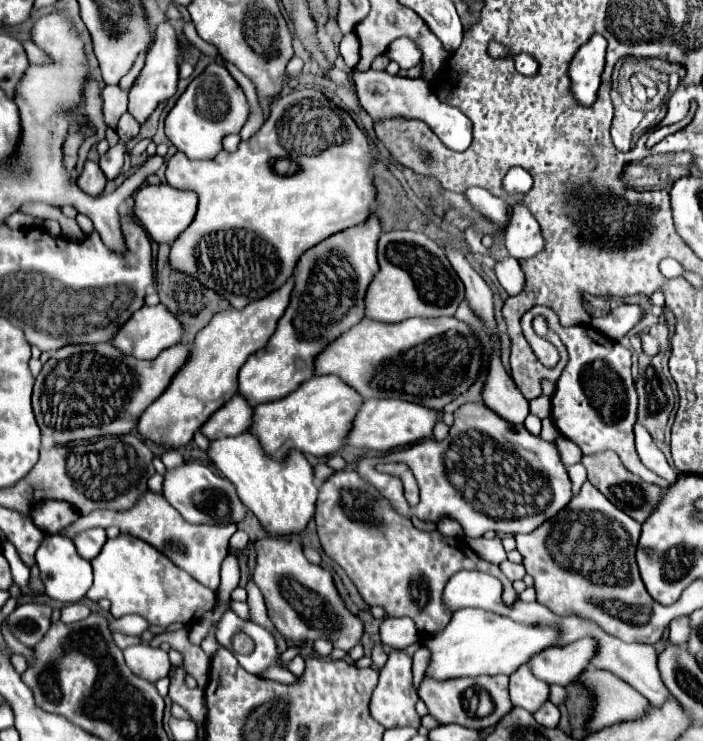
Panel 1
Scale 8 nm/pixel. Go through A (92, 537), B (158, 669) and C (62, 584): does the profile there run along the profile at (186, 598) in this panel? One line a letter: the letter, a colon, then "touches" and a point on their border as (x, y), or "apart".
A: touches (101, 549)
B: apart
C: touches (92, 578)

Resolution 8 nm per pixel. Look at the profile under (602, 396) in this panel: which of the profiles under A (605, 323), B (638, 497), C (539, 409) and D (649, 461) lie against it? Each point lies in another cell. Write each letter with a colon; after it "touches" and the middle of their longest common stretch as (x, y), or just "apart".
A: touches (602, 333)
B: touches (627, 468)
C: touches (550, 406)
D: touches (641, 460)

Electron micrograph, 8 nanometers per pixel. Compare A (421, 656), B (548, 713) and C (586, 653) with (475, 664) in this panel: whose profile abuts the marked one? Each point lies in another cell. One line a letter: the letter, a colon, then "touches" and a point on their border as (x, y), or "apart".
A: touches (428, 659)
B: apart
C: touches (539, 651)

